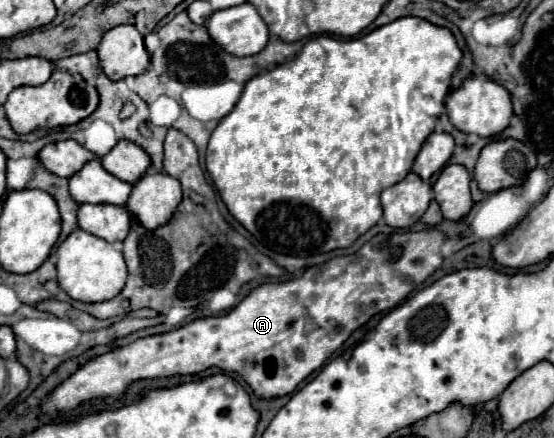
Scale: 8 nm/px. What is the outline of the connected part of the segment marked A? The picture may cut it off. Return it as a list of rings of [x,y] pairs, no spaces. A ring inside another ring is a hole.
[[[435,228],[421,232],[395,232],[389,236],[377,234],[369,242],[365,242],[359,252],[351,256],[337,256],[323,266],[309,268],[301,278],[281,284],[263,284],[255,288],[229,314],[217,318],[199,318],[173,332],[141,338],[129,346],[111,350],[91,360],[49,394],[49,398],[43,402],[43,412],[55,416],[63,410],[73,410],[81,402],[97,402],[105,396],[119,396],[129,382],[139,378],[167,378],[177,372],[199,374],[211,366],[217,366],[225,372],[237,372],[257,396],[273,398],[291,394],[311,372],[323,366],[327,358],[343,346],[343,342],[351,336],[353,330],[363,326],[371,316],[401,304],[417,284],[425,282],[435,270],[439,270],[443,264],[441,246],[445,242],[447,236]]]

